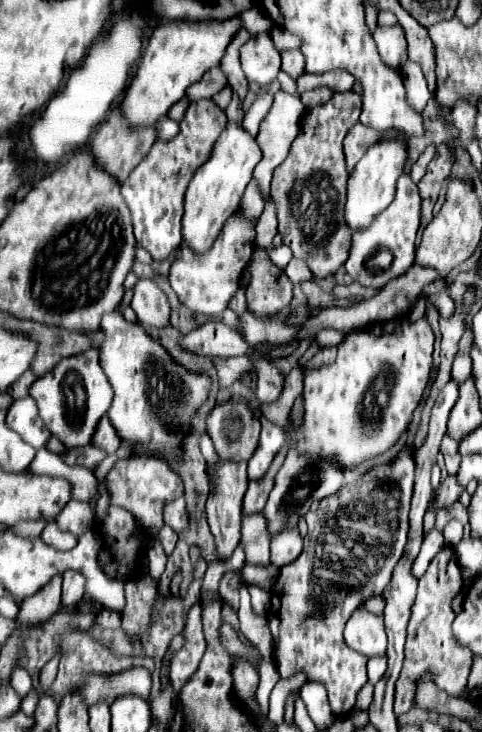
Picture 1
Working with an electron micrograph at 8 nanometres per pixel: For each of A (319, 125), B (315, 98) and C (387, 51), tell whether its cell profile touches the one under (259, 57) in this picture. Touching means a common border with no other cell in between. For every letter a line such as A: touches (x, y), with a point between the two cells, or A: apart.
A: apart
B: apart
C: apart

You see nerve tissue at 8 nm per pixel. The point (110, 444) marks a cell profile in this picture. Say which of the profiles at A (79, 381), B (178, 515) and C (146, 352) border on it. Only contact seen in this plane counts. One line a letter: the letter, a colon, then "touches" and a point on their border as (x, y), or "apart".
A: touches (96, 429)
B: apart
C: touches (115, 428)

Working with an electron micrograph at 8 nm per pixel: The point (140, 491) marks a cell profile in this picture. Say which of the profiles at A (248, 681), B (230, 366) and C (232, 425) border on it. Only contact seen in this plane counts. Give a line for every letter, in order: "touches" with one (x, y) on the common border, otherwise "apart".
A: apart
B: apart
C: apart

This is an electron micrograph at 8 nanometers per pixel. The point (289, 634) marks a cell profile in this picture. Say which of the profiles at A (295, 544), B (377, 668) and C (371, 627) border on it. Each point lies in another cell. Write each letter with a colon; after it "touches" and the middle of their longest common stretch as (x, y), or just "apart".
A: touches (297, 558)
B: touches (366, 671)
C: touches (345, 640)

